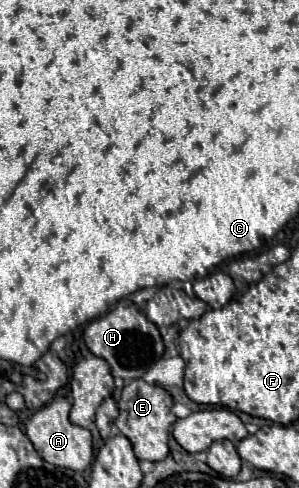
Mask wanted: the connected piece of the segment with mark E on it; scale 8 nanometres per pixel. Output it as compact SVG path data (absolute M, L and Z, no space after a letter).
M132 380L124 386L122 396L118 400L120 414L114 424L132 442L138 460L160 462L166 458L170 424L176 420L176 416L170 412L170 406L172 406L172 396L160 386L146 384L144 380Z

